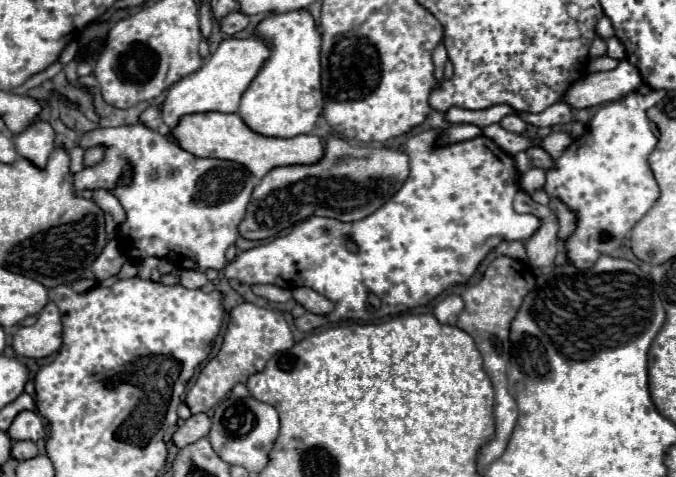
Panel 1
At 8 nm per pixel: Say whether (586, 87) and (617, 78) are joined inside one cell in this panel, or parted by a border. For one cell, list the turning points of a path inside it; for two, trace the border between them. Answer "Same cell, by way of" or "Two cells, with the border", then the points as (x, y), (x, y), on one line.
Same cell, by way of (601, 86)

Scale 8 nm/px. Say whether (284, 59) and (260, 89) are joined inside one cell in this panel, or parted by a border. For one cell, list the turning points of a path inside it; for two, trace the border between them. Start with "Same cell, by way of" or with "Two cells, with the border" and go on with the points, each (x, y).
Same cell, by way of (261, 90)

